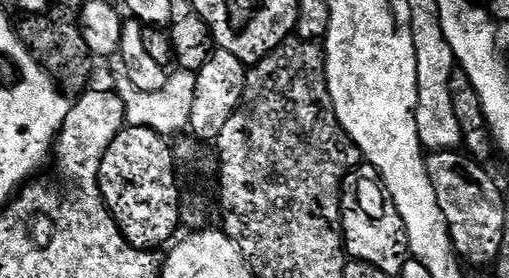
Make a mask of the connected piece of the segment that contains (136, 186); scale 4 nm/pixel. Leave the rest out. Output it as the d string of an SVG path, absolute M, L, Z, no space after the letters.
M126 126L110 142L110 150L102 158L100 195L122 234L135 248L159 249L159 244L167 245L177 235L176 228L181 227L182 195L176 185L178 164L167 142L152 128Z

